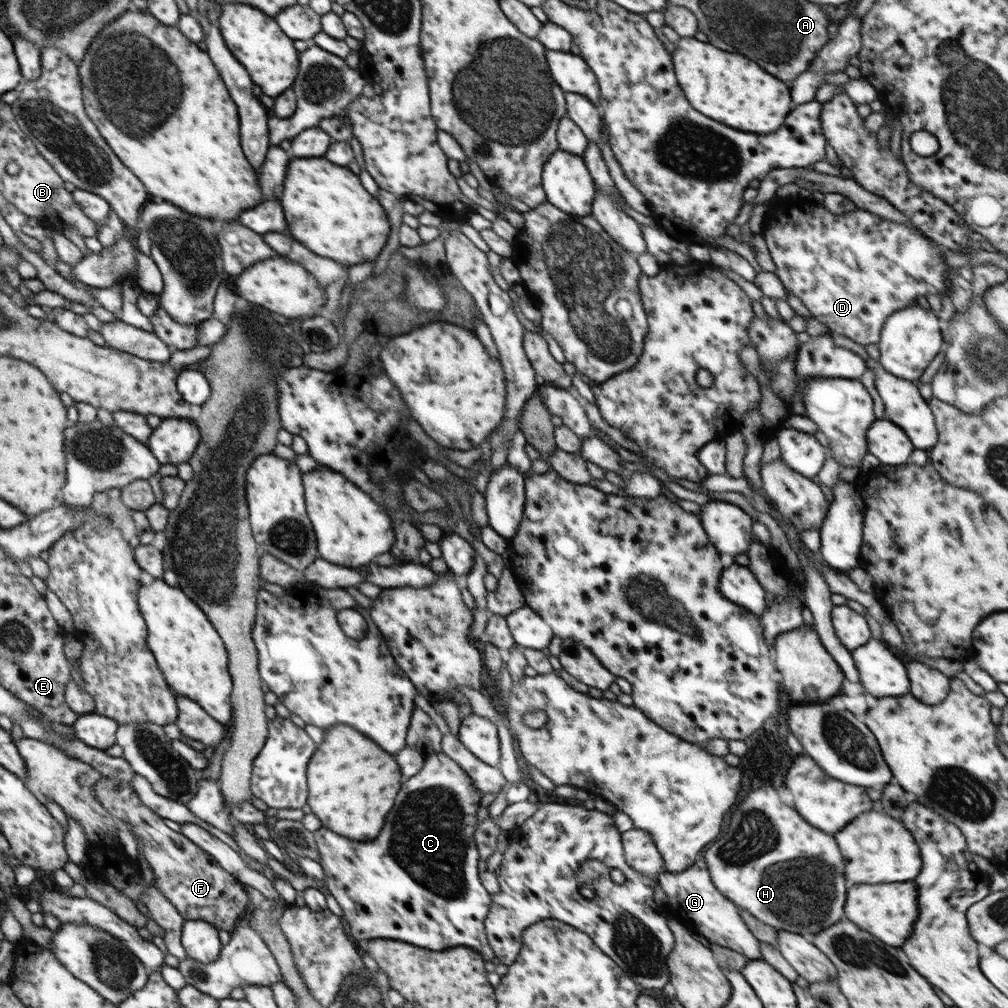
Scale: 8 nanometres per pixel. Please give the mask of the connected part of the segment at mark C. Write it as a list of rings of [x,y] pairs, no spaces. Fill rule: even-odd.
[[[441,751],[438,754],[426,756],[420,772],[402,784],[402,790],[396,796],[396,804],[394,804],[392,812],[386,816],[384,830],[380,832],[378,838],[374,838],[370,842],[358,842],[356,844],[354,840],[338,836],[338,834],[330,832],[328,828],[320,828],[320,830],[313,832],[316,848],[318,848],[320,853],[319,863],[326,875],[325,886],[327,886],[330,894],[337,900],[338,906],[342,908],[342,918],[348,922],[347,928],[349,928],[349,932],[355,940],[400,940],[408,942],[408,944],[414,944],[414,946],[420,946],[420,948],[432,948],[432,950],[444,950],[444,948],[454,948],[454,946],[472,947],[473,950],[478,951],[483,956],[486,962],[491,961],[495,957],[494,951],[489,945],[485,929],[485,920],[492,905],[492,895],[484,888],[480,880],[480,870],[478,869],[480,855],[476,841],[474,841],[474,834],[479,824],[476,814],[482,798],[482,792],[476,789],[474,782],[468,777],[468,774],[454,760]]]

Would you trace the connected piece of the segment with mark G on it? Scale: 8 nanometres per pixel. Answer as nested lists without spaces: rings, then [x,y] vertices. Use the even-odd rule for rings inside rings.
[[[699,855],[695,863],[682,872],[663,870],[656,881],[668,897],[665,912],[682,922],[692,933],[704,936],[710,943],[736,950],[748,960],[760,960],[763,957],[761,942],[749,931],[744,919],[740,918],[740,909],[732,904],[731,900],[728,900],[711,881],[703,857]]]

